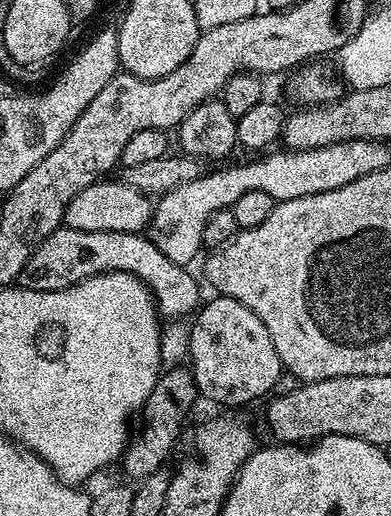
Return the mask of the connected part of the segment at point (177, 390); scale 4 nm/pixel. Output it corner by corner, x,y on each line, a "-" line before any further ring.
166,367
158,376
151,394
145,399
141,409
141,430
134,431
123,453
123,465
126,472
134,476
134,481
141,481
153,471
164,467
185,424
185,420
199,393
192,371
185,368

